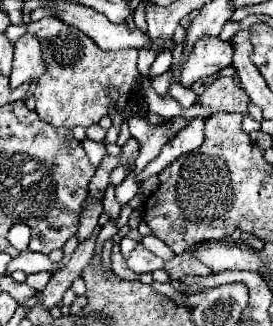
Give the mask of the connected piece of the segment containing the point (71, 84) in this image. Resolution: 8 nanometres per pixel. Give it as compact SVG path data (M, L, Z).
M43 18L27 24L27 32L41 40L41 54L47 66L47 78L37 82L35 100L37 114L51 126L83 126L89 128L97 124L115 102L105 94L107 86L117 86L121 94L131 96L131 88L139 76L137 72L137 50L101 50L89 36L73 26L63 24L57 18Z

